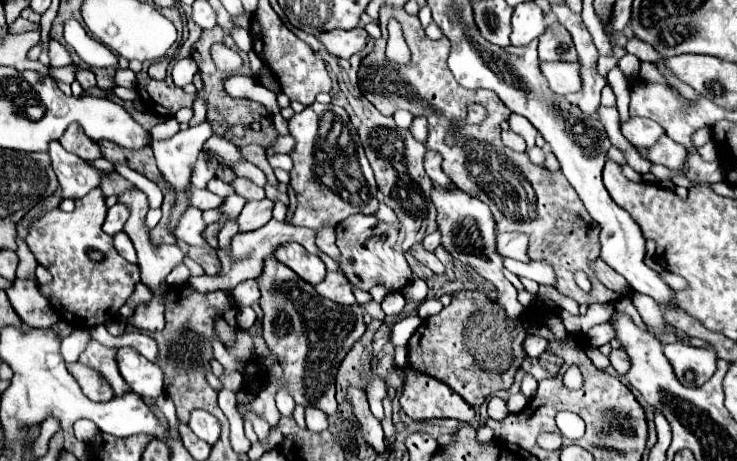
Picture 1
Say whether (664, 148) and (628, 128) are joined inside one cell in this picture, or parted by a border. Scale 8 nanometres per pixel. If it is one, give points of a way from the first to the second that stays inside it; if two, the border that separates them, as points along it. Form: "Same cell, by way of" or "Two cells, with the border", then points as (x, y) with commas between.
Two cells, with the border (642, 152), (644, 150), (647, 150), (649, 147), (652, 147), (656, 143), (656, 140), (659, 139), (659, 137), (662, 134), (665, 134)

